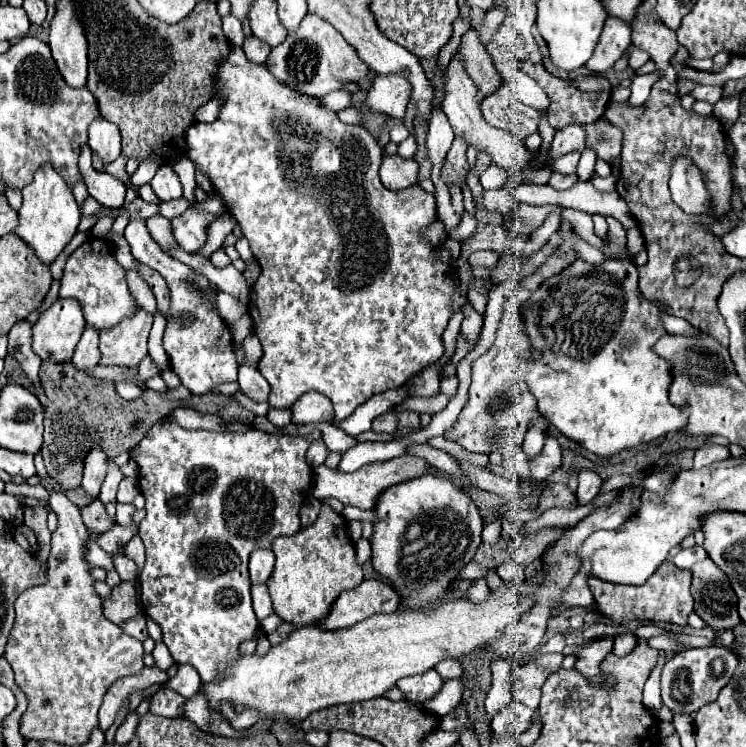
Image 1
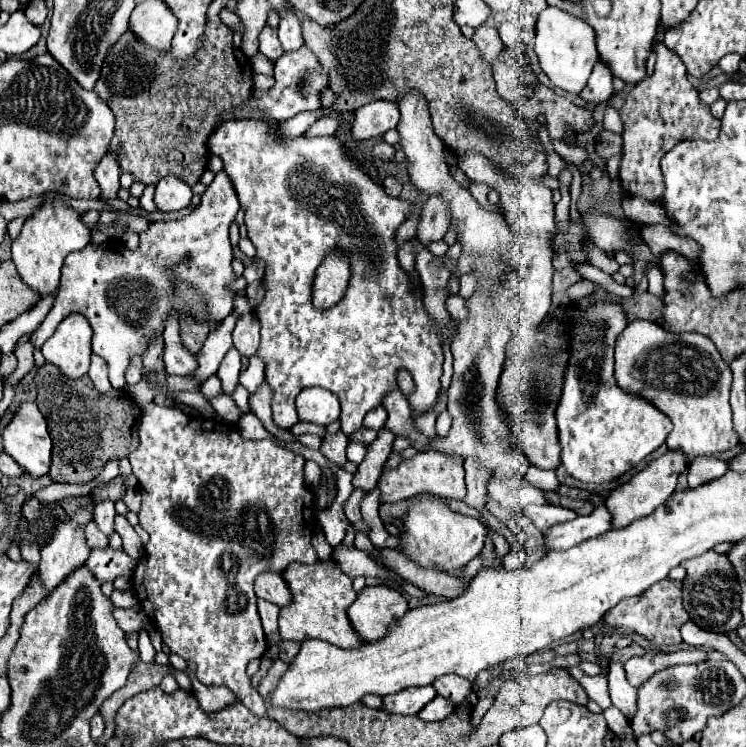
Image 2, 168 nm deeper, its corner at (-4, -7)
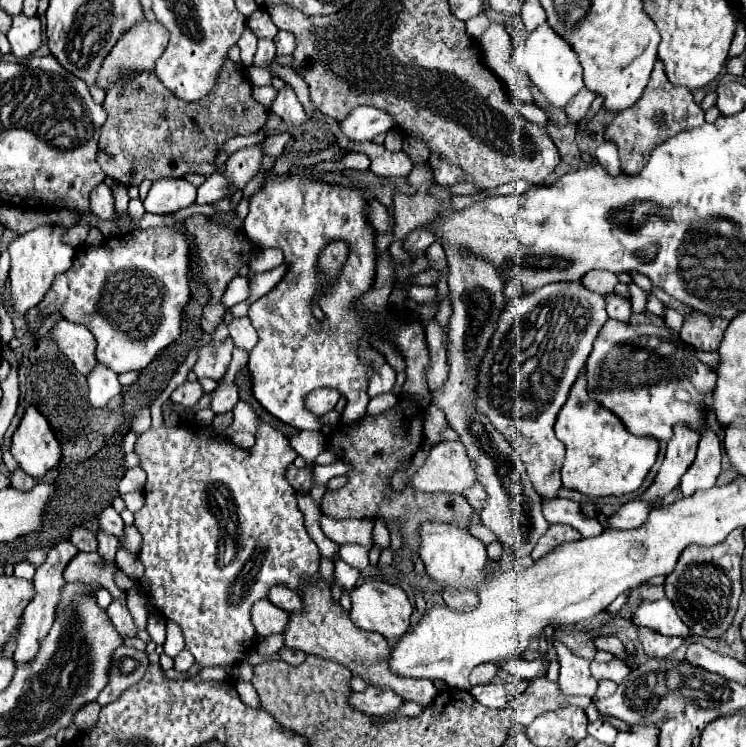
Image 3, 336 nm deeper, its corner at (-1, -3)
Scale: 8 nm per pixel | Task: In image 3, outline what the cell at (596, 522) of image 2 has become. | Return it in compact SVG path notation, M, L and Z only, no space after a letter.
M640 500L626 502L626 504L622 504L622 508L614 516L606 518L608 528L614 528L614 530L638 528L644 524L650 510L652 510L652 506L648 506L646 502L640 502Z

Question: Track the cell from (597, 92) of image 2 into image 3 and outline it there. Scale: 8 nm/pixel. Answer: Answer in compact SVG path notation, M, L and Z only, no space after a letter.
M582 88L582 90L568 102L566 112L570 114L570 118L572 118L574 122L580 122L580 120L588 114L588 110L590 110L594 98L596 98L596 94L592 94L592 90Z

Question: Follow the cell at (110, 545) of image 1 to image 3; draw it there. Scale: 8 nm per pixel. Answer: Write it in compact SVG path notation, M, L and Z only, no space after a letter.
M78 552L64 570L64 578L66 582L100 582L100 586L106 588L112 598L120 598L124 592L120 592L114 582L116 572L116 562L112 566L100 566L100 556L96 552Z

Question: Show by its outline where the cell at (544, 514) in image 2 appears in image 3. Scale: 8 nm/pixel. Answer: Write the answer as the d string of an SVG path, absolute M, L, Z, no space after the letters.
M554 524L546 530L546 534L540 538L540 542L536 544L536 548L532 550L532 560L538 560L542 558L546 552L552 550L552 546L556 546L558 542L564 542L564 540L578 540L580 534L576 534L576 530L572 530L572 526L560 526L560 524Z

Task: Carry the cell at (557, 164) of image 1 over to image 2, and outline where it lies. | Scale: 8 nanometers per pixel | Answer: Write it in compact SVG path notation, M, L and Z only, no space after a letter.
M553 140L553 150L559 156L563 156L569 164L573 164L573 166L583 164L587 160L587 152L583 148L579 148L579 146L567 146L567 144L559 142L559 140Z

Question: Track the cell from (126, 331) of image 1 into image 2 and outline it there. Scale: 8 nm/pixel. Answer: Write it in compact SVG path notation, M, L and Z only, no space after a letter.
M135 358L135 362L127 368L127 384L137 384L143 376L143 364L139 358Z

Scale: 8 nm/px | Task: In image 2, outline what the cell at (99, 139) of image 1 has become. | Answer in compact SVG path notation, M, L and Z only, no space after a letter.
M105 154L95 168L95 178L101 188L101 198L105 198L105 200L117 198L119 176L121 176L121 172L119 172L119 164L115 164L115 156Z

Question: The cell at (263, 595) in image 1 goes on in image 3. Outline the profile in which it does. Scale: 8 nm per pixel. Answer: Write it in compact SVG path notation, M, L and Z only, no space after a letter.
M262 598L252 606L252 624L260 636L280 634L288 622L288 612L276 608L268 598Z

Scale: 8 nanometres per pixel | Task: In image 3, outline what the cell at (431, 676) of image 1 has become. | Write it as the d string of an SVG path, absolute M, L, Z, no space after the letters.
M368 686L366 692L354 692L350 696L350 704L360 712L374 714L374 716L386 716L386 714L398 712L400 706L404 704L404 698L400 698L400 694L396 694L390 688Z

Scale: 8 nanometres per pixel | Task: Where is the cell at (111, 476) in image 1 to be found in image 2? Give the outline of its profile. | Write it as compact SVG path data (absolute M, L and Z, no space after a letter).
M99 502L95 506L95 524L97 528L109 538L113 534L113 518L115 518L115 504L113 502Z

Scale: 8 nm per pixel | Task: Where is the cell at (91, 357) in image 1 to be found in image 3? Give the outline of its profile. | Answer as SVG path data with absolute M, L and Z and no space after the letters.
M96 364L92 368L92 374L88 374L88 388L90 388L90 402L96 408L106 406L120 390L120 382L118 382L118 374L108 370L104 364Z

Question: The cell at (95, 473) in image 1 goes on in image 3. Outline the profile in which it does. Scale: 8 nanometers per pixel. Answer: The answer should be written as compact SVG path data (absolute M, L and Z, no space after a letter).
M64 540L62 544L56 544L42 566L38 566L36 574L34 574L34 598L32 602L26 606L24 610L24 624L22 624L22 630L18 634L18 648L16 648L16 654L14 654L14 662L16 664L22 664L22 662L30 662L36 652L38 652L38 644L40 640L48 634L52 622L54 622L54 616L56 616L56 602L60 602L60 588L66 584L64 582L64 568L68 566L68 562L78 554L78 550L72 546L70 540Z

